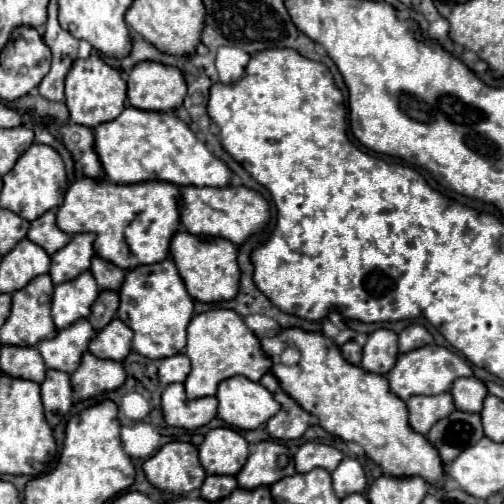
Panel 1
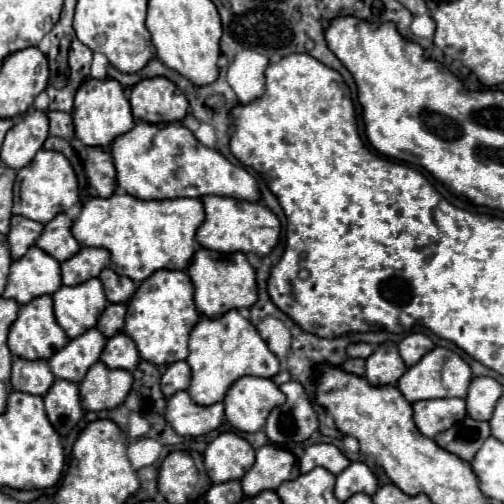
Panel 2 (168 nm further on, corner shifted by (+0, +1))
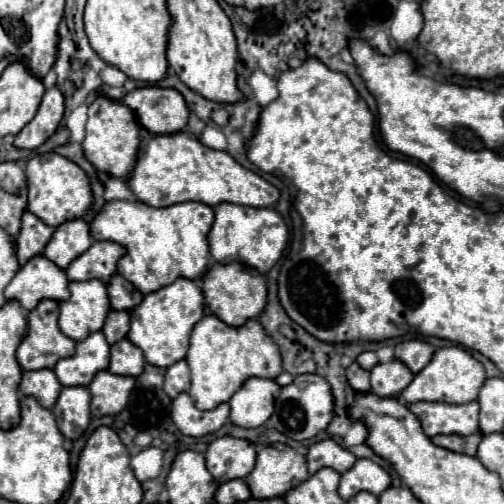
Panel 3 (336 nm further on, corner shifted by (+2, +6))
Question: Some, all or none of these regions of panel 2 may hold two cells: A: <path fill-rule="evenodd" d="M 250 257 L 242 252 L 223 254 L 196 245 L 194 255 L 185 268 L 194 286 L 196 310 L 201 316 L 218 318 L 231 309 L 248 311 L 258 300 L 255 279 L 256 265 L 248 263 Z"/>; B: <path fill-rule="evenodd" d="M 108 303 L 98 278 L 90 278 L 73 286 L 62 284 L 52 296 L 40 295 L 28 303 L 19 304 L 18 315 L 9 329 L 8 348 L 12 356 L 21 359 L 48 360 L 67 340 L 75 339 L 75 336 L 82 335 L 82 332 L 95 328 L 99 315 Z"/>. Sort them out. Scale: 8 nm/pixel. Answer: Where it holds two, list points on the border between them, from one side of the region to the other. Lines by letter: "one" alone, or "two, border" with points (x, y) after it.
A: one
B: two, border (51, 296), (55, 321), (69, 338)

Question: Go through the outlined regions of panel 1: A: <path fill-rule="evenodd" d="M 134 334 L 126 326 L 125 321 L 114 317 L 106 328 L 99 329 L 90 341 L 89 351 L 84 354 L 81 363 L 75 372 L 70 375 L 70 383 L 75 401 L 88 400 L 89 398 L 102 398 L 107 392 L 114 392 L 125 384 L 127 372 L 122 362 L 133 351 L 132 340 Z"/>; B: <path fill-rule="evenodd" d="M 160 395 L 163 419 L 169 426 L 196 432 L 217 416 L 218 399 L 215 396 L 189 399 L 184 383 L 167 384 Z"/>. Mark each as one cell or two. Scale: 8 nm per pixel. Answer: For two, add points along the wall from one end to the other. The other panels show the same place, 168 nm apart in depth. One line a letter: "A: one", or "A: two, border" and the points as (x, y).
A: two, border (89, 351), (101, 359), (113, 359), (121, 363)
B: one

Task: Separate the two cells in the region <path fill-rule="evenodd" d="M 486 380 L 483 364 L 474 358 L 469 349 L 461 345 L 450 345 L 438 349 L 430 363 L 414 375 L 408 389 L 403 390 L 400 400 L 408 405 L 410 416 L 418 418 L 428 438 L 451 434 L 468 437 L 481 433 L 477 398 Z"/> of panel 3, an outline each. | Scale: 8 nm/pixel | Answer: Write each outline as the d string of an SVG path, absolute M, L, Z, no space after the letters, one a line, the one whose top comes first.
M450 345L437 350L432 360L414 375L408 389L403 390L400 400L406 405L416 402L438 402L445 404L467 404L477 401L480 388L486 383L487 374L483 364L461 345Z
M477 401L467 404L416 402L410 404L410 416L418 418L428 438L457 434L468 437L481 433L479 428L480 406Z

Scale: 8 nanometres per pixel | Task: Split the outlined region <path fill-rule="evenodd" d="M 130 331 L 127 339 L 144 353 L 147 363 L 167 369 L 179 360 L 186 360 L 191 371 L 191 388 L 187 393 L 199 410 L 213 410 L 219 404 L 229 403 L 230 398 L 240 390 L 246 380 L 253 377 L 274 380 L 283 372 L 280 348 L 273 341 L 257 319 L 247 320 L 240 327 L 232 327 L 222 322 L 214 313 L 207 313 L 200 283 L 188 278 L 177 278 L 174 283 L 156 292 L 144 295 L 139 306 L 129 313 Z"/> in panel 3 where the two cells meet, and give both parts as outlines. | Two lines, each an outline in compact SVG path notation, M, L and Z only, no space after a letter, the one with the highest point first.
M177 278L174 283L144 295L139 306L129 313L130 331L127 339L144 353L147 363L167 369L184 360L190 347L192 330L207 313L200 283L188 278Z
M206 313L194 326L185 360L191 371L191 388L187 394L199 410L213 410L219 404L229 403L250 378L274 380L283 372L280 348L257 319L232 327L214 313Z

